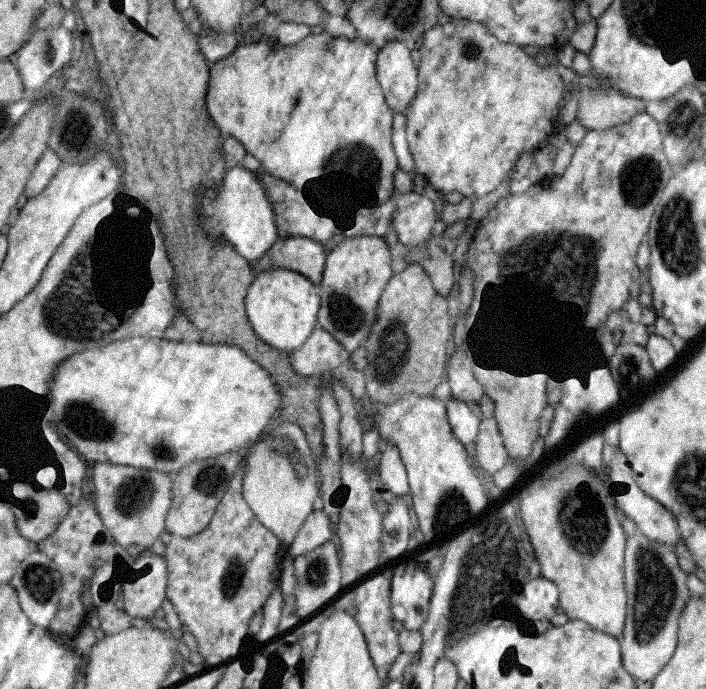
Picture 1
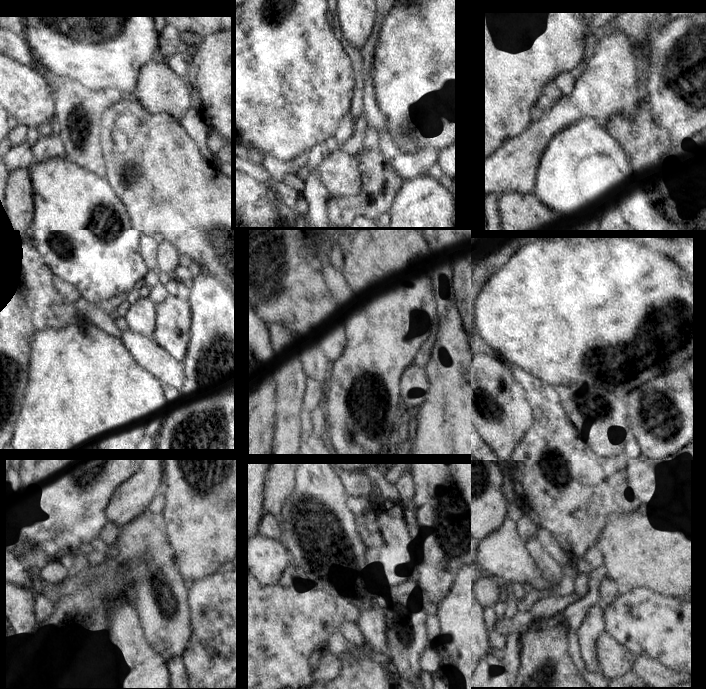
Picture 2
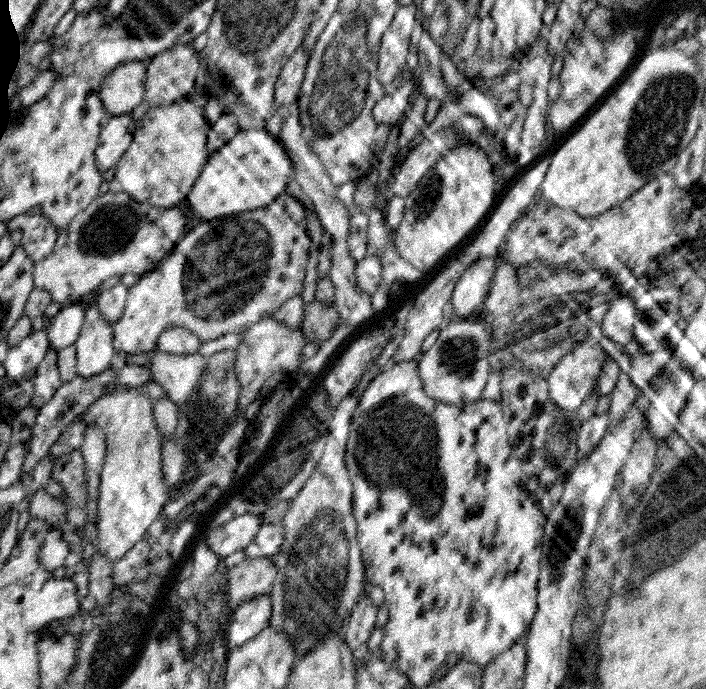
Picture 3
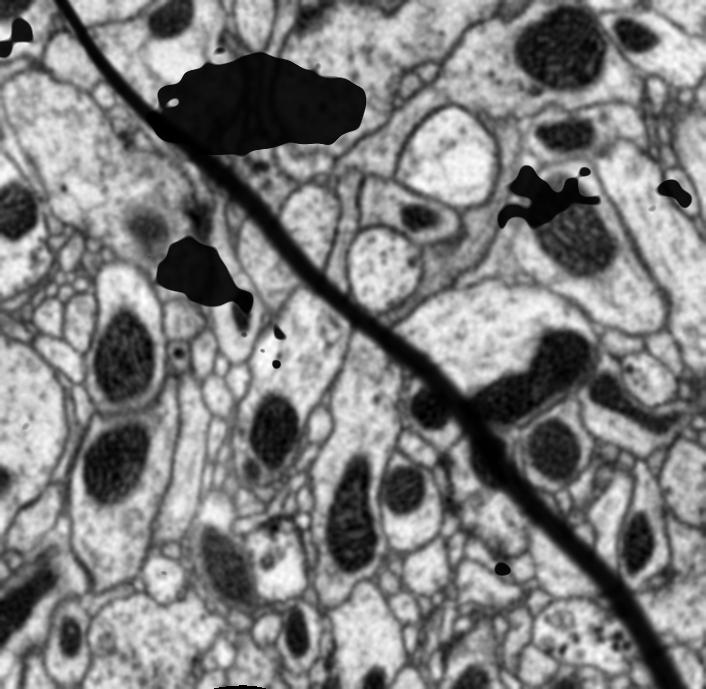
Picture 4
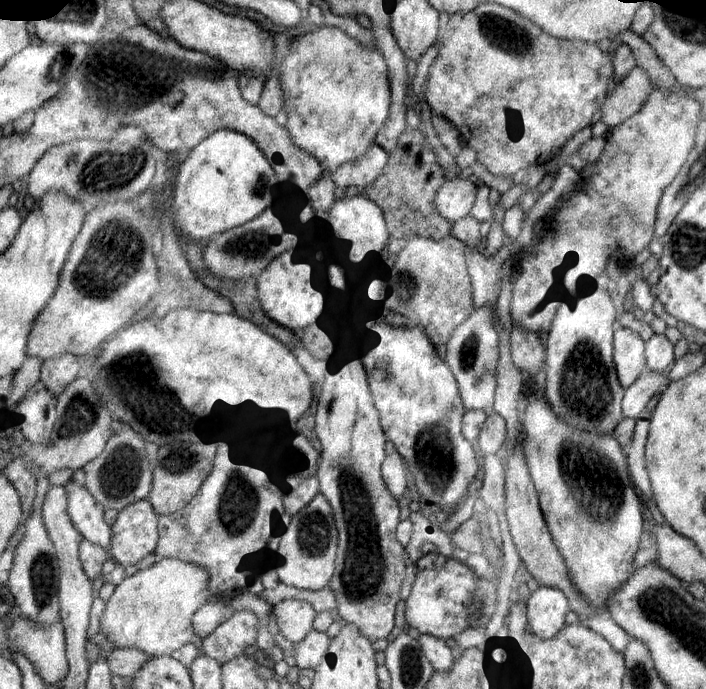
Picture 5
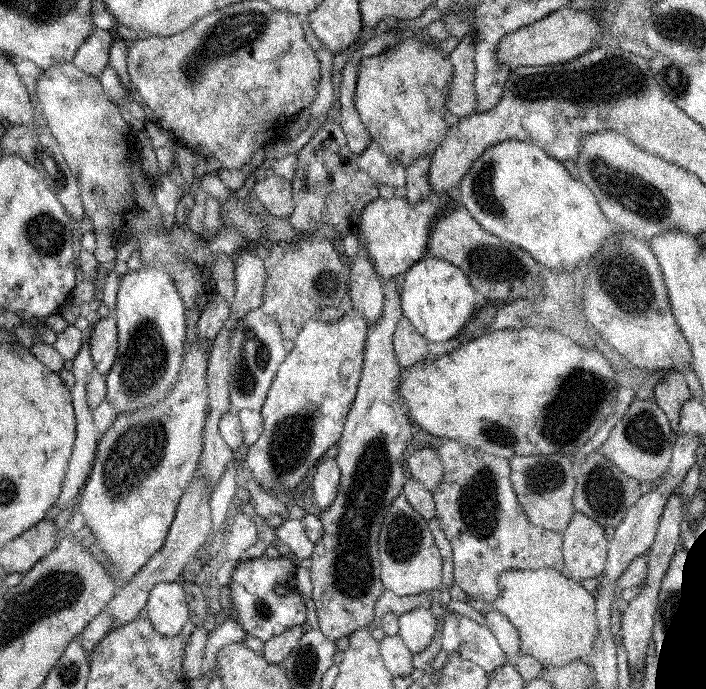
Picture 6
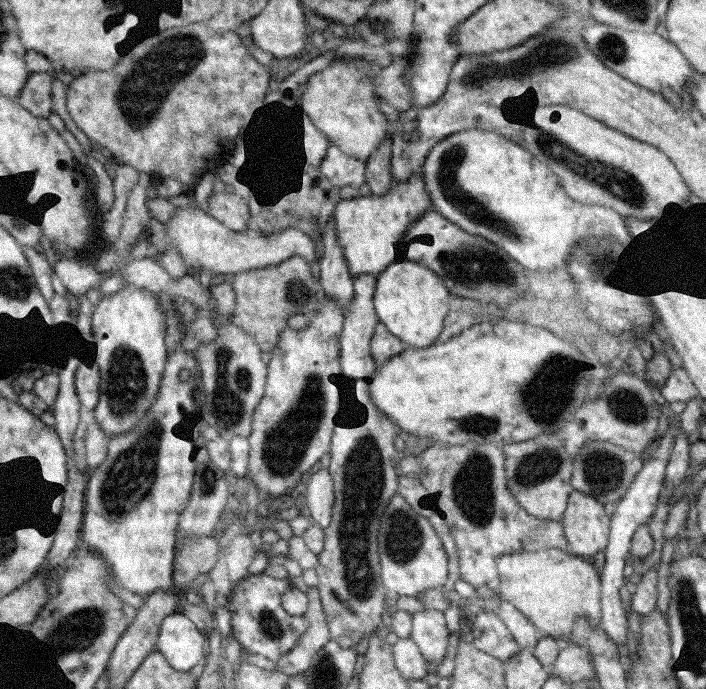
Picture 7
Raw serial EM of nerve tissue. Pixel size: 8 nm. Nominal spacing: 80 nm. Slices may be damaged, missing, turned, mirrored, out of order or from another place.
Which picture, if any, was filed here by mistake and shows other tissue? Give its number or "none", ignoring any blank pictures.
3

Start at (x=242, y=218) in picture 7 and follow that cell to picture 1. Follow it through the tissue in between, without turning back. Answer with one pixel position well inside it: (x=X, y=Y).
(x=413, y=214)

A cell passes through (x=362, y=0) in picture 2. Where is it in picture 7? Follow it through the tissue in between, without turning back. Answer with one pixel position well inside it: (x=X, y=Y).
(x=281, y=30)

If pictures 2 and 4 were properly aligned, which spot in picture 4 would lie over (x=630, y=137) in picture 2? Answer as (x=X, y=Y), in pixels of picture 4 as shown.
(x=494, y=124)

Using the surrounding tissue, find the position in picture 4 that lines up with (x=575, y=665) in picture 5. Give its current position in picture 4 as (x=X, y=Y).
(x=136, y=635)

